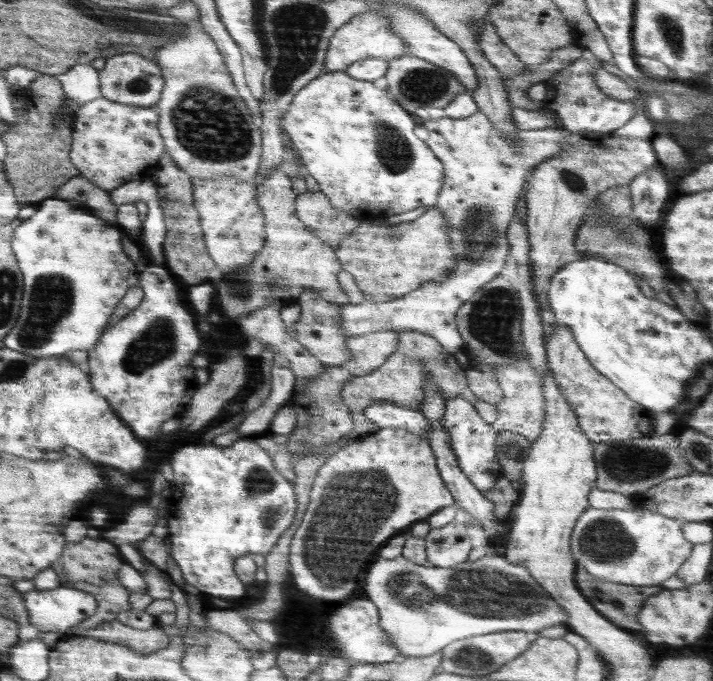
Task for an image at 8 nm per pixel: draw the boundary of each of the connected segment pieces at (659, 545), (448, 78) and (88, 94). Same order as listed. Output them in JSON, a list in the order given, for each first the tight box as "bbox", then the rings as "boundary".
[{"bbox":[570,507,694,586],"boundary":[[[588,507],[582,516],[578,516],[576,524],[570,534],[570,552],[576,568],[580,566],[590,575],[620,584],[632,586],[661,585],[665,580],[674,576],[682,563],[690,556],[694,544],[688,542],[682,534],[682,521],[672,520],[658,512],[644,509],[598,509]]]},{"bbox":[384,54,466,114],"boundary":[[[402,54],[389,61],[388,72],[384,76],[390,96],[411,114],[412,112],[418,114],[418,110],[426,106],[446,108],[460,92],[466,92],[466,87],[454,73],[412,55]]]},{"bbox":[52,64,100,106],"boundary":[[[75,64],[64,74],[52,75],[62,84],[62,91],[78,106],[100,98],[100,75],[91,64]]]}]

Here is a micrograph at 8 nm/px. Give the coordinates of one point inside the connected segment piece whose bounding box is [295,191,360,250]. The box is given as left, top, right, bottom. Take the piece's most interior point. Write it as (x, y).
(312, 208)

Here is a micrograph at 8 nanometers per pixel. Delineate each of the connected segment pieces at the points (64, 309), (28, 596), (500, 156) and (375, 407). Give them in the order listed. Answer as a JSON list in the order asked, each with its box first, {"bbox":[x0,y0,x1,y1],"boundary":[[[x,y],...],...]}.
[{"bbox":[2,199,139,358],"boundary":[[[46,199],[36,204],[37,212],[28,219],[22,220],[22,224],[14,230],[14,235],[11,241],[12,252],[22,271],[22,303],[20,317],[16,321],[16,324],[12,327],[12,330],[2,339],[6,348],[16,350],[16,352],[26,353],[26,355],[34,358],[48,358],[53,356],[63,356],[68,350],[94,350],[99,340],[101,340],[101,334],[106,328],[107,322],[110,320],[112,312],[117,308],[118,302],[124,297],[128,289],[139,286],[139,271],[136,269],[136,265],[128,258],[127,254],[121,246],[120,239],[124,235],[121,228],[116,228],[100,220],[98,216],[95,216],[94,212],[90,210],[86,204],[81,207],[72,206],[68,201],[62,201],[59,199]]]},{"bbox":[22,586,99,631],"boundary":[[[66,586],[25,592],[22,599],[28,611],[28,624],[40,631],[69,630],[83,625],[99,606],[95,596]]]},{"bbox":[340,111,572,355],"boundary":[[[480,111],[468,118],[458,119],[446,116],[440,120],[419,120],[418,124],[424,125],[428,130],[428,140],[425,142],[444,168],[445,180],[435,208],[448,220],[449,234],[447,236],[449,246],[454,250],[456,265],[452,267],[452,271],[446,279],[428,281],[401,298],[391,299],[384,303],[365,301],[356,305],[350,303],[340,305],[340,326],[342,326],[342,332],[348,337],[382,332],[382,330],[400,333],[416,330],[416,332],[434,336],[446,352],[454,355],[463,350],[464,344],[460,330],[456,326],[455,316],[471,296],[474,296],[475,292],[478,292],[485,284],[492,282],[502,272],[506,258],[508,258],[508,250],[511,250],[511,245],[507,240],[509,224],[517,213],[517,203],[525,190],[524,186],[527,185],[530,170],[541,164],[542,161],[549,160],[550,157],[559,156],[562,149],[566,147],[564,139],[568,135],[572,135],[572,132],[564,128],[546,127],[540,130],[516,131],[512,135],[512,139],[508,139],[506,135],[500,135],[500,131]]]},{"bbox":[363,401,428,439],"boundary":[[[374,401],[363,412],[368,422],[380,429],[408,429],[428,439],[428,420],[419,410],[406,408],[388,401]]]}]

